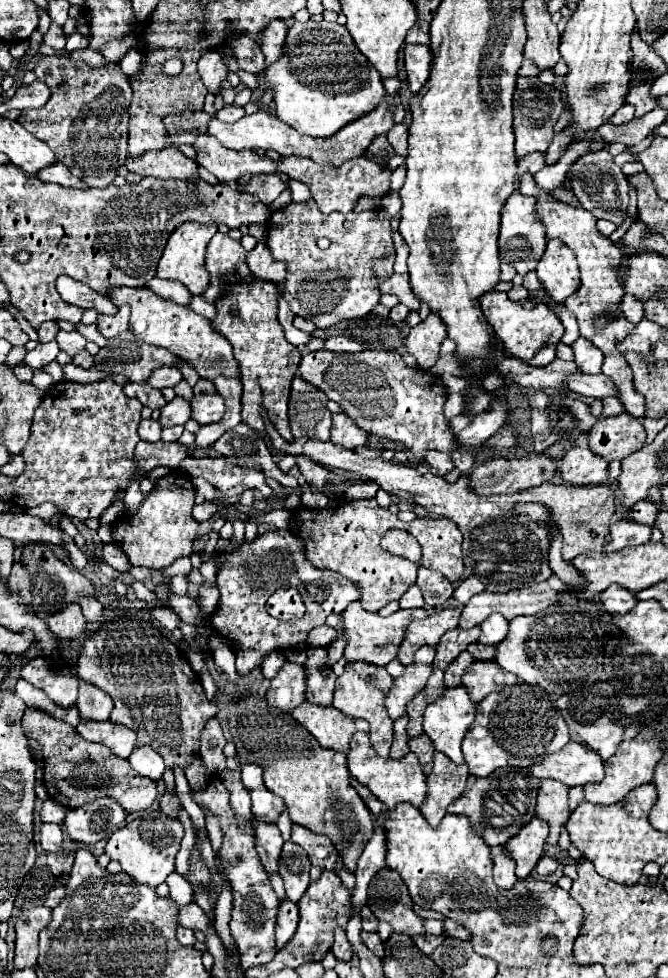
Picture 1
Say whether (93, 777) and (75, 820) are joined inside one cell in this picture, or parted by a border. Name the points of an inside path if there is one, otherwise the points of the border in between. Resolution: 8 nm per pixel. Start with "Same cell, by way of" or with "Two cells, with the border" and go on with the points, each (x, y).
Two cells, with the border (67, 809), (82, 808), (87, 803), (106, 795), (113, 798), (120, 806), (123, 806), (127, 814)

